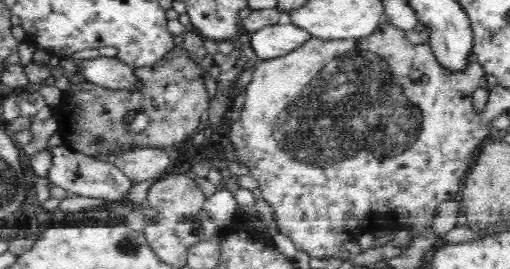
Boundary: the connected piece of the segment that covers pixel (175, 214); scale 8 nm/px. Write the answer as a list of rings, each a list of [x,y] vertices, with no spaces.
[[[172,174],[150,187],[146,201],[164,217],[182,219],[203,209],[206,198],[197,182],[187,174]]]

